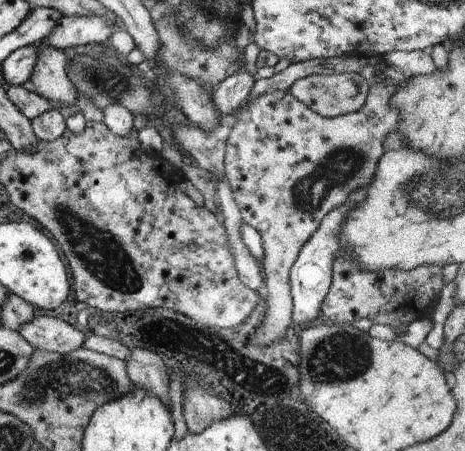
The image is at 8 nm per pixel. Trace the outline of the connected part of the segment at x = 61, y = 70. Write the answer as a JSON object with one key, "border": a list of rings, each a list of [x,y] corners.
{"border":[[[47,41],[37,44],[37,61],[29,81],[35,91],[45,99],[53,99],[59,103],[75,104],[77,89],[69,79],[66,71],[68,59],[61,49],[51,47]]]}

